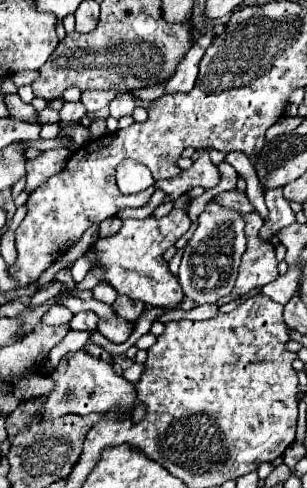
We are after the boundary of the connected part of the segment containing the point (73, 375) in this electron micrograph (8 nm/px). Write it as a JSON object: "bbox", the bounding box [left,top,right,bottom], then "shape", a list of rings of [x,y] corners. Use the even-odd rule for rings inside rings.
{"bbox":[43,350,135,418],"shape":[[[79,350],[71,356],[65,356],[65,358],[59,362],[57,370],[51,372],[51,378],[55,380],[55,390],[51,394],[47,394],[47,402],[45,402],[45,410],[43,410],[45,418],[57,418],[63,414],[85,416],[91,412],[109,412],[113,408],[123,408],[123,410],[133,408],[135,384],[131,384],[123,376],[117,376],[107,362],[93,358],[83,350]]]}

